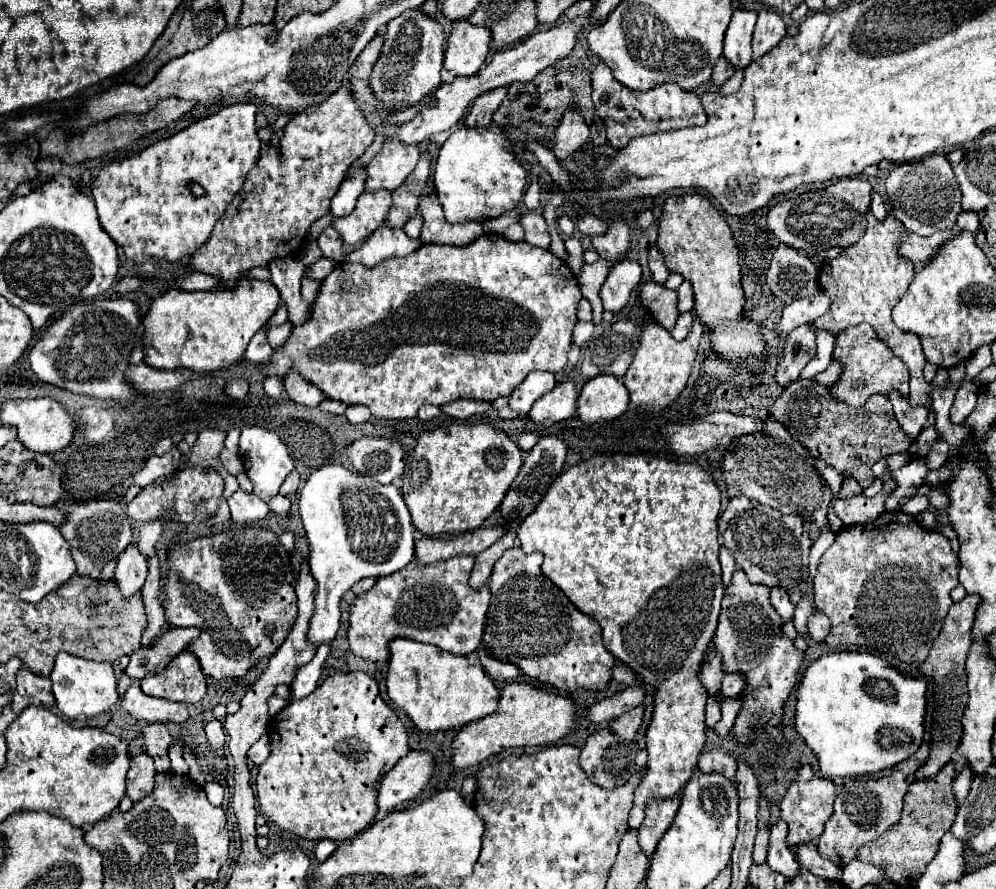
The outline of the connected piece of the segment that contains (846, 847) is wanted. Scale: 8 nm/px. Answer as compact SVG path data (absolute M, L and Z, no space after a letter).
M894 770L888 776L850 776L836 778L834 782L838 786L834 814L830 816L822 836L818 838L818 852L834 864L846 866L850 860L856 858L860 846L882 836L890 826L900 820L908 778L902 772Z

